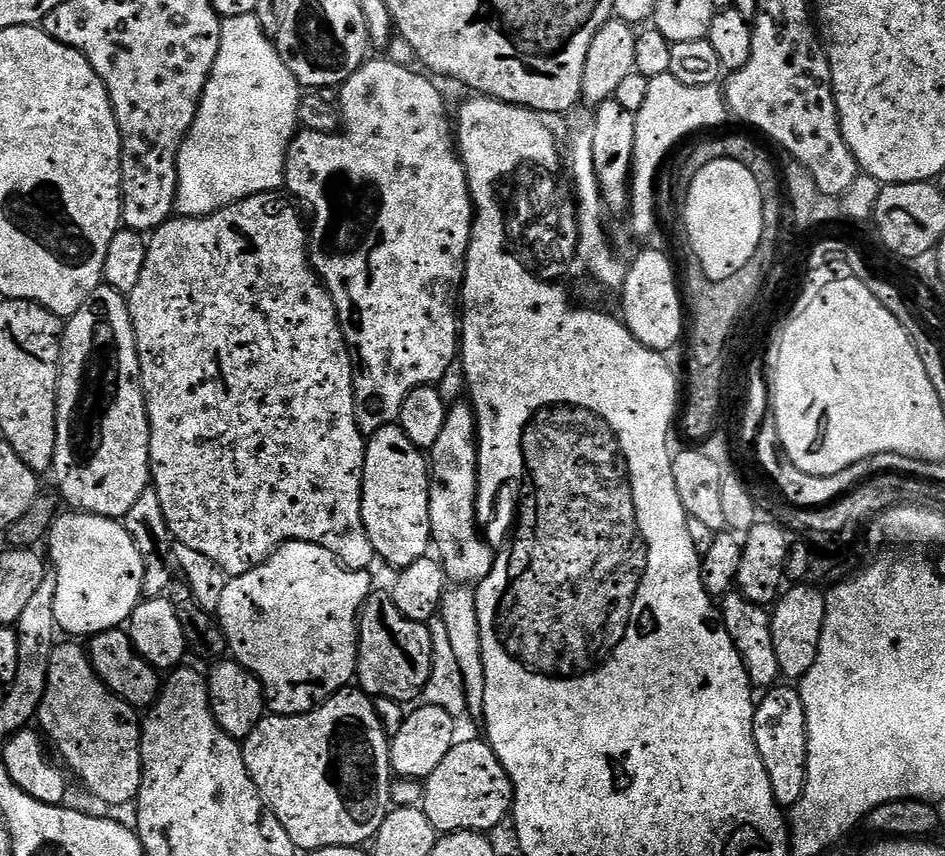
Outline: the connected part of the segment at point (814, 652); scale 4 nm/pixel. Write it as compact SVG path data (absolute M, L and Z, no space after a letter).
M800 582L792 589L789 587L771 609L774 650L780 675L788 682L799 682L806 670L814 666L814 658L818 658L818 642L822 642L822 626L826 618L825 593L810 585L808 582Z

